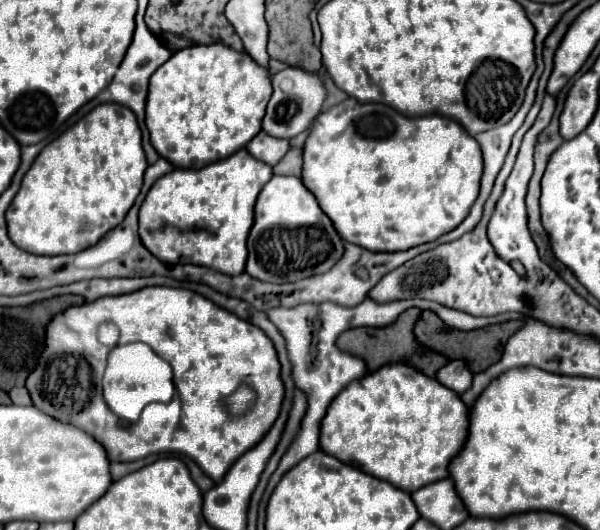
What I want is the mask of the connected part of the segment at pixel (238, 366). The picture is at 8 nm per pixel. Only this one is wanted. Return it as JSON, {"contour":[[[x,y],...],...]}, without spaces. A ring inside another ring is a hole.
{"contour":[[[167,286],[101,298],[57,314],[47,326],[45,350],[37,370],[29,374],[25,386],[41,412],[85,430],[97,442],[101,442],[103,434],[103,448],[111,462],[133,462],[149,454],[173,452],[195,460],[211,480],[221,480],[229,464],[269,432],[285,396],[277,350],[261,328],[237,318],[197,292]],[[101,322],[113,322],[119,328],[119,344],[145,342],[171,364],[175,382],[173,402],[147,406],[133,424],[121,422],[121,418],[109,412],[101,394],[101,378],[109,354],[109,346],[97,340]],[[241,382],[249,382],[257,392],[257,404],[245,416],[231,416],[221,408],[221,402]]]}

